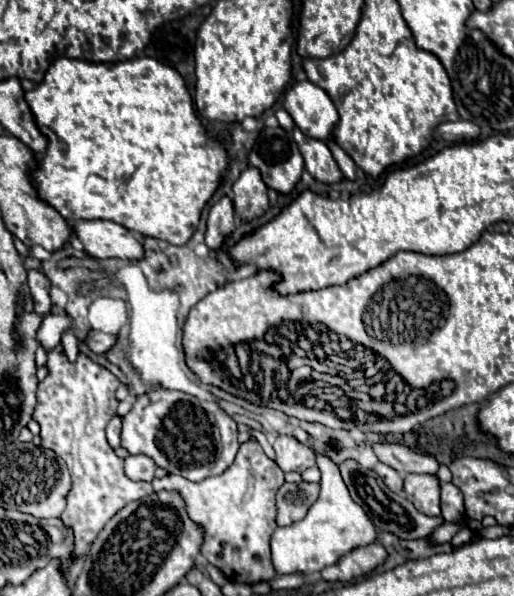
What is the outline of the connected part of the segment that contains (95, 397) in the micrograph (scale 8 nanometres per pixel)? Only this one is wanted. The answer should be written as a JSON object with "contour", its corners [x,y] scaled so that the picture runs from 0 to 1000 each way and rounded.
{"contour":[[[121,581],[93,594],[89,614],[97,624],[89,638],[74,644],[66,705],[82,718],[82,748],[105,755],[128,775],[140,799],[132,846],[117,869],[144,889],[144,930],[167,930],[202,879],[245,846],[292,832],[296,812],[249,805],[241,795],[241,775],[222,762],[202,732],[202,718],[226,695],[230,681],[230,671],[222,668],[222,658],[233,648],[230,634],[163,594],[152,594],[152,604],[136,611],[121,594]]]}

